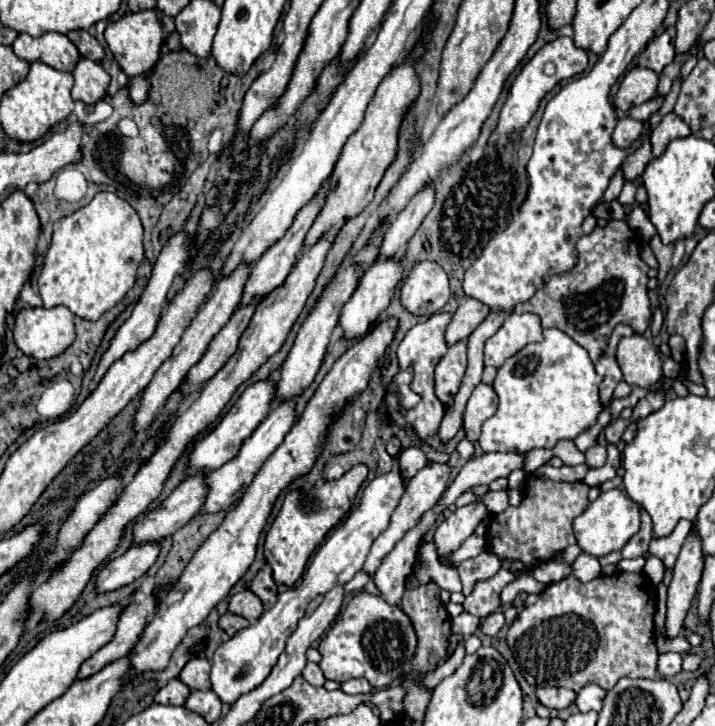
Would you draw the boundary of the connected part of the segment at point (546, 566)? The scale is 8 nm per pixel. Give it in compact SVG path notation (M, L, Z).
M548 561L548 563L542 563L538 565L532 575L542 581L544 585L548 583L554 583L554 581L560 581L564 577L568 577L572 573L572 567L568 563L558 563L558 561Z

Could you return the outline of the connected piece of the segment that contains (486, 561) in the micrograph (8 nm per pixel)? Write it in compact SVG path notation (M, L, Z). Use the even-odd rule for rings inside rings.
M482 551L478 557L462 561L460 567L458 567L458 575L460 575L460 581L462 581L462 593L470 595L472 587L478 581L490 579L492 575L496 575L496 571L500 567L502 567L500 559L492 553L488 553L488 551Z

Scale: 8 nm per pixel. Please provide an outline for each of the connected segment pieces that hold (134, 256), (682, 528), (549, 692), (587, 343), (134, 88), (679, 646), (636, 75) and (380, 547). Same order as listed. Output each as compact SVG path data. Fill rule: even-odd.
M110 191L96 193L86 207L60 219L54 229L52 243L38 277L44 307L50 309L64 305L74 315L96 321L132 289L142 259L142 223L138 213L128 201Z
M682 519L682 521L674 527L674 531L672 531L670 535L650 541L650 555L662 559L664 565L666 565L666 569L672 569L674 563L676 563L676 559L678 559L680 547L682 547L686 535L690 533L690 529L692 529L692 523L686 521L686 519Z
M538 687L536 697L548 709L566 709L576 699L576 693L564 687Z
M608 221L606 227L596 227L590 235L580 237L576 249L580 257L576 267L564 275L550 277L544 289L514 311L540 315L544 329L556 327L568 333L596 363L618 323L630 325L636 333L644 333L648 329L652 317L646 287L650 267L640 257L640 237L626 221Z
M138 75L138 77L130 77L126 83L128 89L128 99L132 99L132 103L140 105L144 103L144 99L148 99L148 91L150 91L150 81L146 75Z
M656 632L656 647L659 653L677 652L681 655L691 650L691 645L683 636L678 636L672 639L663 640L661 635Z
M632 67L620 83L620 89L614 97L614 105L620 111L628 111L634 105L642 105L654 97L656 85L658 85L658 75L652 69Z
M426 463L426 467L420 469L420 471L406 483L406 493L402 495L396 511L392 513L392 519L390 519L388 529L386 529L384 533L380 533L380 535L376 537L376 541L372 543L372 547L370 547L370 553L368 553L366 563L364 563L364 571L366 571L368 575L374 575L374 571L380 567L382 559L384 559L384 557L392 551L392 547L404 537L404 533L410 531L410 529L416 525L416 521L438 501L438 497L444 493L444 489L446 489L446 485L448 485L448 479L450 479L450 467L448 467L448 463Z

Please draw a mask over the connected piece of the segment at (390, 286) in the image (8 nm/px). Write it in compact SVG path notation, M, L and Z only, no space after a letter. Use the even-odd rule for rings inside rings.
M384 259L384 261L374 263L368 271L364 271L352 297L344 303L344 307L340 311L338 325L342 327L344 339L360 339L370 331L374 321L380 317L380 313L390 305L390 299L394 297L394 289L396 289L396 283L400 281L400 277L402 277L400 259Z

